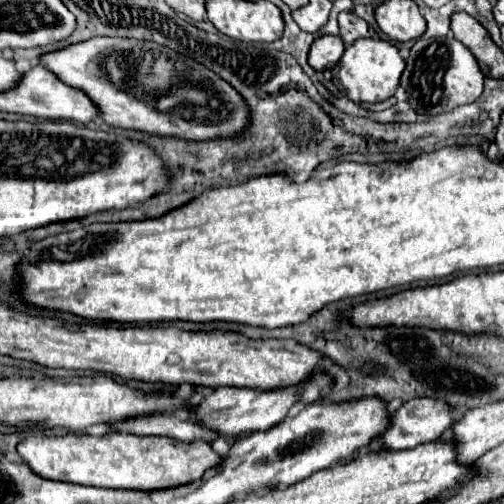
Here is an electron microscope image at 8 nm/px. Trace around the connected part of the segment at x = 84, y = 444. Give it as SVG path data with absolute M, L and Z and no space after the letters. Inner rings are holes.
M66 434L60 438L30 436L18 446L18 454L36 474L46 476L48 480L130 490L176 488L178 484L198 480L206 470L222 464L222 456L216 454L208 442L178 442L164 436L134 434Z

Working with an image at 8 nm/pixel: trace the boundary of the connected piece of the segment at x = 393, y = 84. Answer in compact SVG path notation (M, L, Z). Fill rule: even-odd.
M362 38L346 48L340 60L338 82L344 96L348 96L354 102L384 102L390 96L394 96L404 68L406 62L392 42L380 38Z

